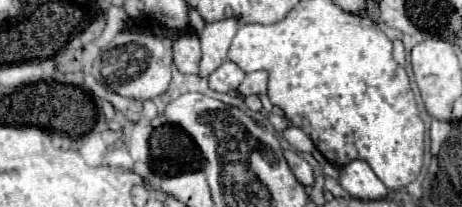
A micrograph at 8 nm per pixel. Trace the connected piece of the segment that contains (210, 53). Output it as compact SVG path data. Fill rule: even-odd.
M233 17L205 25L201 33L203 57L199 63L199 77L209 77L227 59L227 49L237 29L239 29L239 21Z

